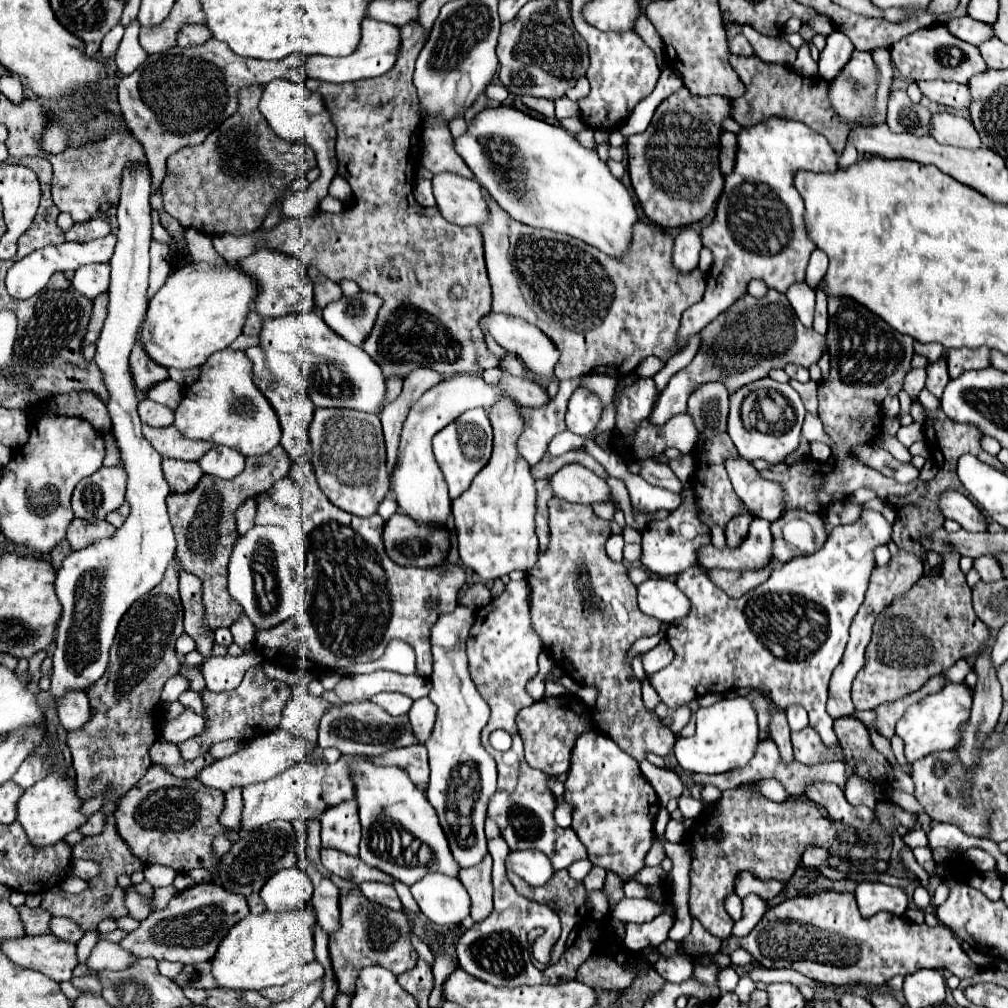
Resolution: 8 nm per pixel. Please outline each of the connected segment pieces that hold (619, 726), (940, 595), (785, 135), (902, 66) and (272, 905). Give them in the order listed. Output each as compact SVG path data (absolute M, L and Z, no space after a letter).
M563 499L549 501L549 545L545 553L539 553L533 569L525 571L525 579L531 587L531 625L541 637L543 647L549 649L551 659L561 671L573 677L581 685L593 685L599 689L597 701L593 705L593 725L609 735L625 753L633 759L643 761L647 753L665 757L671 753L675 735L661 723L661 719L643 705L641 681L635 677L631 665L625 661L631 645L641 639L655 635L661 627L657 619L643 615L637 607L635 585L627 579L627 569L623 563L615 563L605 553L605 541L611 535L609 523L597 519L589 505L573 505Z
M957 553L943 555L941 575L935 579L923 577L909 591L909 601L893 603L877 619L865 651L865 665L853 681L851 697L857 711L903 699L921 689L929 677L947 671L959 659L977 657L989 645L991 631L973 611L971 589L959 569L959 557Z
M769 117L757 125L741 127L737 133L737 155L731 175L725 177L725 189L717 201L715 221L703 227L703 245L713 251L713 267L707 273L703 299L683 313L677 333L677 351L681 353L689 339L697 335L719 313L727 311L739 295L747 291L751 279L765 281L767 287L785 293L793 283L805 279L809 255L815 245L807 239L803 227L803 199L793 187L797 169L835 171L837 155L827 139L801 121Z
M943 25L927 27L903 37L899 43L891 47L891 59L899 69L899 73L913 81L941 79L941 81L967 83L967 79L987 69L983 63L983 57L979 55L979 49L961 39L955 39Z
M299 867L277 871L261 889L261 899L269 911L301 909L311 901L311 895L311 877Z

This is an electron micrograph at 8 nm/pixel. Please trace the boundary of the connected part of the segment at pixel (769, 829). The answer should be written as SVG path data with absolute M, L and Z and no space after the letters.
M753 783L723 791L721 799L701 811L683 841L691 851L691 891L689 911L715 937L727 939L731 935L733 919L725 911L725 897L735 889L735 879L741 871L749 871L761 881L777 879L787 883L797 871L799 859L807 847L823 847L839 851L841 835L833 821L819 805L807 797L775 803L753 791Z

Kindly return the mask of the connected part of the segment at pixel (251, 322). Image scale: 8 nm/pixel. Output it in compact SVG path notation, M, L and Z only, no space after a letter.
M251 311L251 313L247 315L247 319L245 319L243 333L245 333L245 335L259 335L259 331L261 331L261 321L263 321L263 317L261 317L259 313Z

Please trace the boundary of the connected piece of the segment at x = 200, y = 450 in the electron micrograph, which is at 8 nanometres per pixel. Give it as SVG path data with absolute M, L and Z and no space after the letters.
M143 425L143 435L161 453L161 457L197 461L199 455L203 455L205 451L211 449L211 443L187 439L173 425L171 427L159 427L159 429Z

